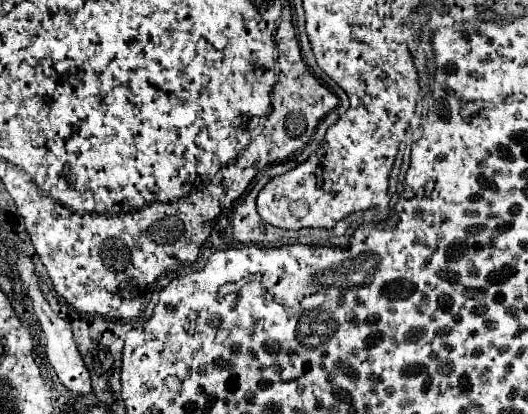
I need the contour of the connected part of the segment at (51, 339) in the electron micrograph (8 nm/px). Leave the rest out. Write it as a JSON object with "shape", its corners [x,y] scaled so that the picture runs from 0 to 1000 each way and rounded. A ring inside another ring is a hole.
{"shape":[[[45,616],[34,621],[34,659],[38,659],[38,679],[45,684],[45,693],[49,693],[49,703],[53,703],[53,717],[57,717],[57,727],[61,727],[61,737],[64,737],[64,751],[68,751],[72,775],[76,775],[76,785],[80,785],[80,800],[83,800],[83,809],[87,809],[91,872],[98,877],[110,915],[114,915],[133,944],[152,949],[152,954],[170,954],[170,949],[174,949],[170,901],[167,901],[167,891],[163,891],[163,882],[159,882],[159,872],[155,872],[155,857],[152,857],[148,838],[144,838],[144,829],[140,829],[140,819],[136,819],[133,780],[121,775],[121,771],[114,771],[114,766],[98,751],[98,742],[91,737],[91,727],[83,722],[83,713],[80,713],[80,703],[76,703],[76,693],[72,693],[72,669],[68,669],[68,655],[64,655],[64,640],[61,640],[61,626],[57,626],[57,621],[45,621]]]}

